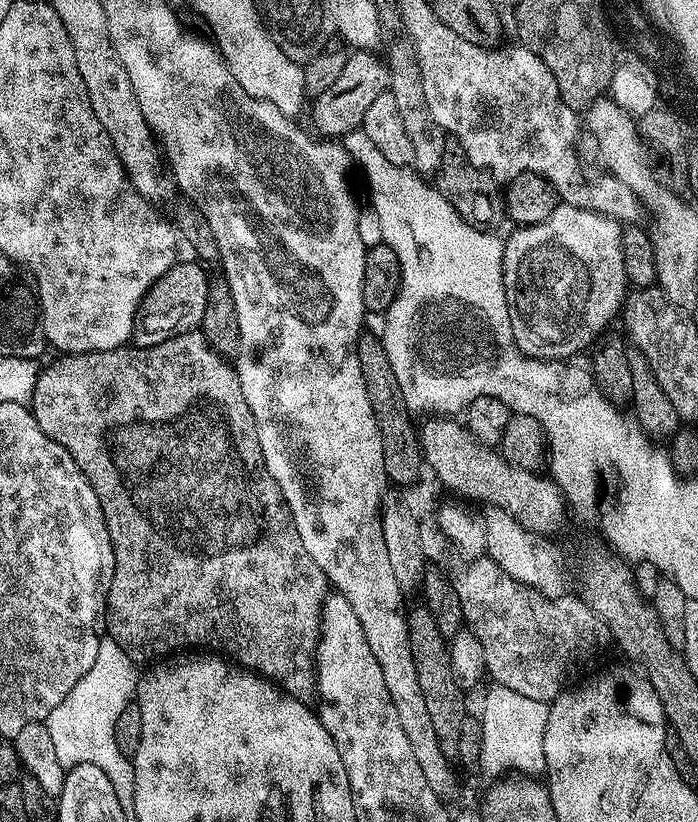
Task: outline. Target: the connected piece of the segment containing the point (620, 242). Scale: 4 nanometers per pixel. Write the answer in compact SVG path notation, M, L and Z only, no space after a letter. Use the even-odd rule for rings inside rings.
M557 203L554 214L546 218L546 222L537 224L525 224L515 229L516 233L512 237L504 240L504 261L502 270L504 271L504 289L506 290L506 302L510 310L510 326L514 326L514 342L528 356L536 356L540 360L563 360L575 357L576 352L580 352L589 347L592 341L609 327L612 319L617 319L618 313L623 309L626 293L630 285L626 278L626 270L622 262L622 250L624 249L624 228L619 220L613 220L611 216L603 216L597 212L591 212L578 206Z

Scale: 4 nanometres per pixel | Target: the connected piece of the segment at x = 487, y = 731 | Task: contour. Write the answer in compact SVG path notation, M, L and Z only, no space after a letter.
M492 686L484 696L482 711L482 754L479 771L488 776L503 772L525 772L525 777L536 778L546 769L546 722L548 704L524 698L504 687Z

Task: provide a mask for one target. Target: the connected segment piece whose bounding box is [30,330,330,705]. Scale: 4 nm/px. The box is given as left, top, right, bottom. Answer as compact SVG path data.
M200 330L175 336L166 342L158 342L149 348L125 346L123 348L115 348L114 350L102 350L101 352L73 352L61 355L56 359L60 360L54 361L48 369L44 368L39 373L37 384L34 386L30 407L34 422L38 422L38 426L42 426L42 434L54 438L54 442L58 442L68 451L70 458L74 458L74 462L80 467L82 474L90 482L94 494L98 494L98 502L102 506L102 514L106 518L106 530L110 530L110 542L114 546L114 578L110 582L110 594L108 595L106 605L107 635L114 642L118 642L118 646L122 646L122 650L126 650L128 657L137 666L147 665L149 663L148 656L164 658L169 654L179 653L181 650L211 650L213 653L223 654L239 664L240 667L272 681L277 688L284 689L285 692L288 692L298 702L311 705L317 699L316 646L320 643L320 610L324 605L324 597L329 593L330 585L328 579L322 574L320 567L314 562L314 558L310 558L310 554L306 554L306 546L302 546L302 538L294 526L292 515L288 509L288 503L284 501L282 490L278 486L278 482L274 482L270 470L266 470L264 459L262 458L262 446L258 442L258 430L254 422L254 414L250 414L250 406L246 406L246 398L242 398L242 386L236 377L235 367L232 367L227 359L212 351L211 346L207 344L207 340Z

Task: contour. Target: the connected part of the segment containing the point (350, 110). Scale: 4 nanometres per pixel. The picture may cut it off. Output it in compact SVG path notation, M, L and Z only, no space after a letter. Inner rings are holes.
M352 50L348 52L346 64L335 83L319 93L310 104L312 120L321 132L321 137L338 138L348 136L359 129L366 118L366 110L378 98L378 94L388 91L388 66L375 51Z

